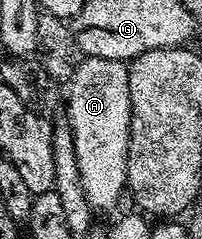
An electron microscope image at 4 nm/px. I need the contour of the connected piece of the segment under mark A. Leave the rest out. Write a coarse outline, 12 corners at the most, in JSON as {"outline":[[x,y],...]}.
{"outline":[[84,57],[67,115],[92,211],[127,190],[128,63]]}

